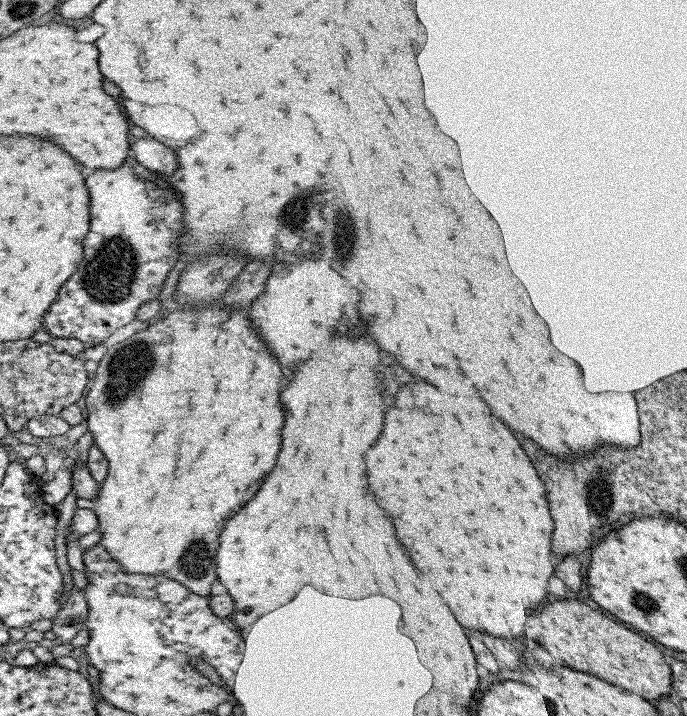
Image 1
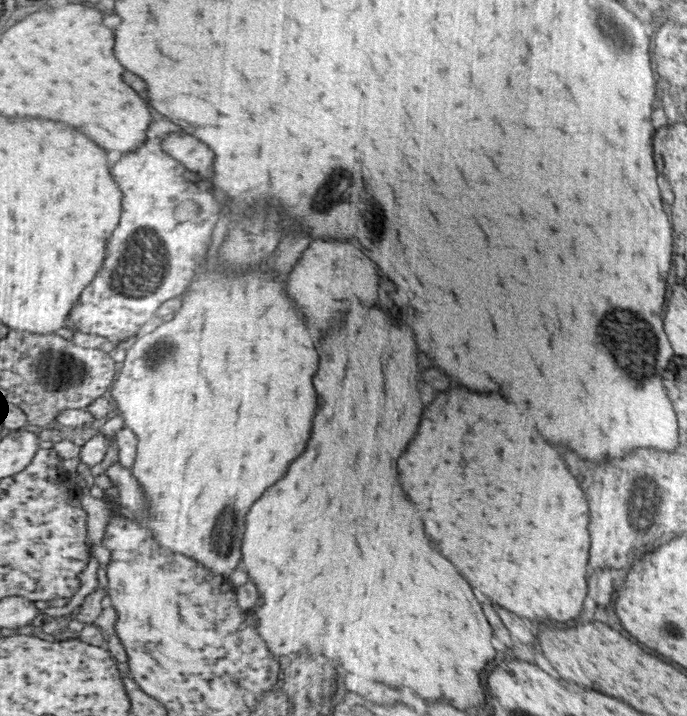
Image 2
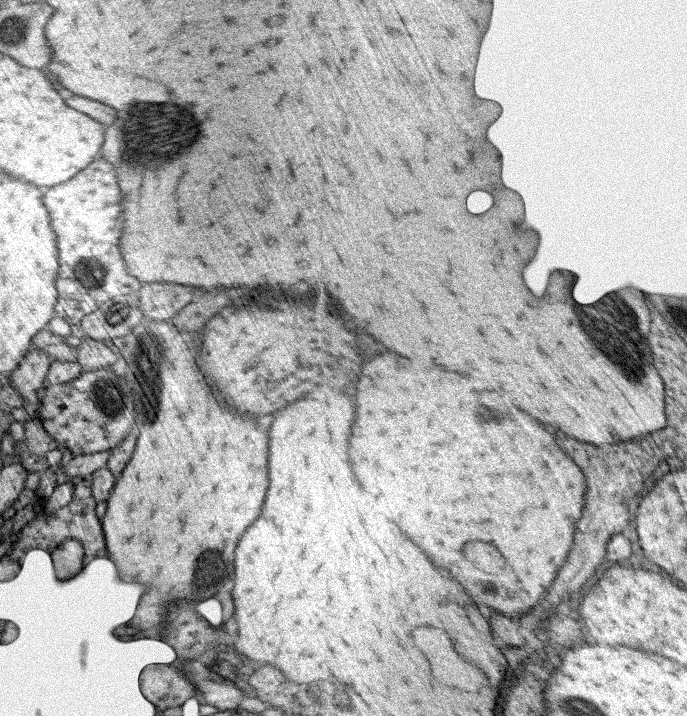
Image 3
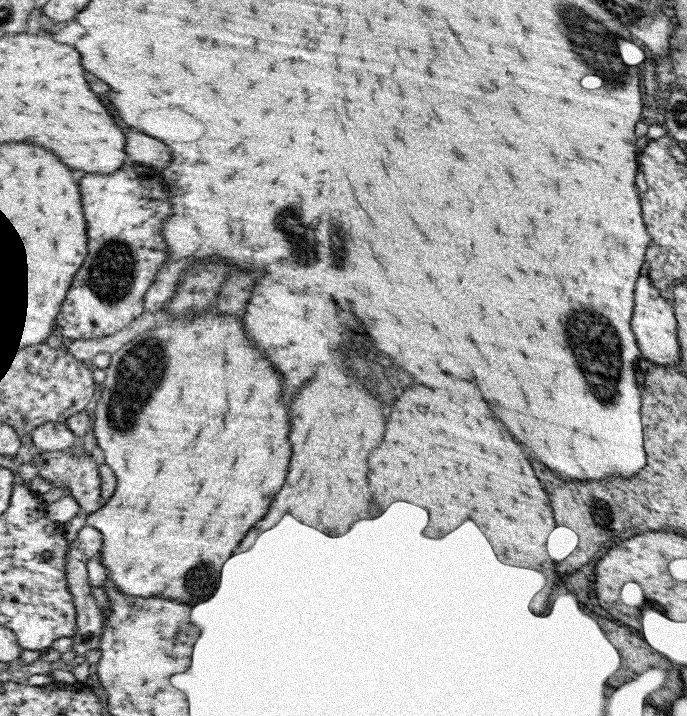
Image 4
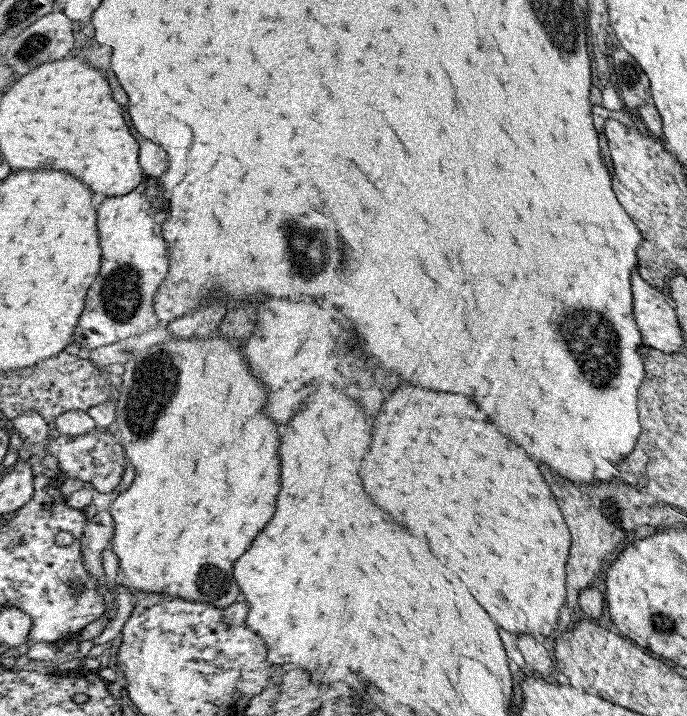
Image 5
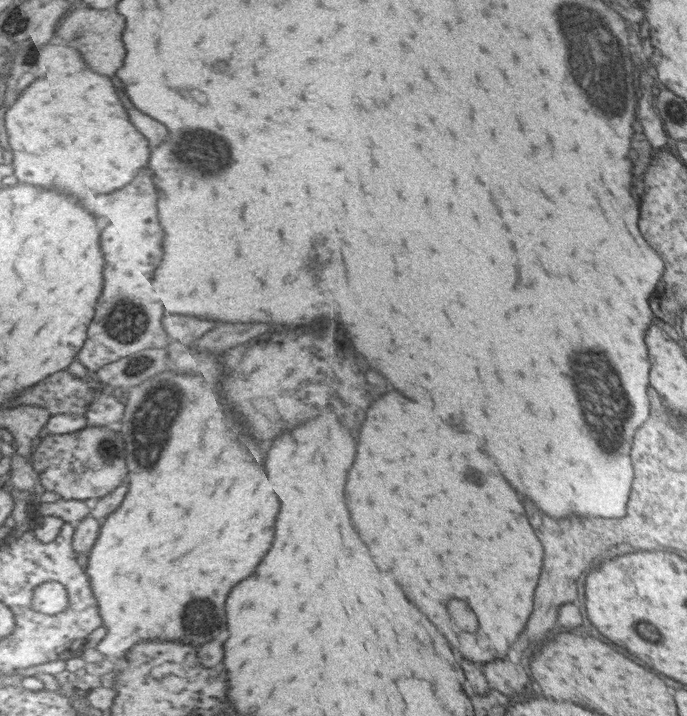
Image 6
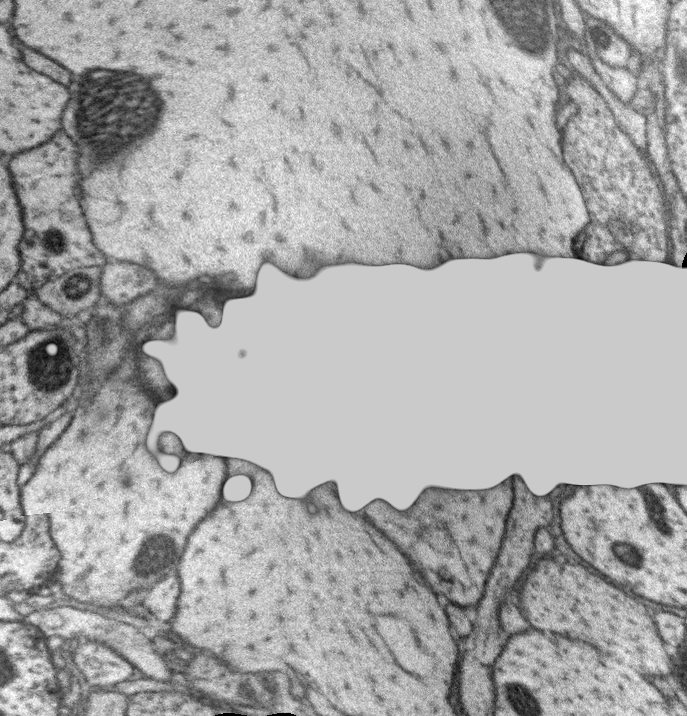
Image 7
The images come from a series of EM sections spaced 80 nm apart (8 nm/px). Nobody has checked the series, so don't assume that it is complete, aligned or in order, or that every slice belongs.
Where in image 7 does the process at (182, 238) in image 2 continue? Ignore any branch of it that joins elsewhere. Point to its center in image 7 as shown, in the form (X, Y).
(57, 237)

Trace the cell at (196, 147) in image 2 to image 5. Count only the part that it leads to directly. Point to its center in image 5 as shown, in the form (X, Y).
(154, 162)

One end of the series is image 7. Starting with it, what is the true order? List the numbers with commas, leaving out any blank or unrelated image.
7, 3, 6, 5, 4, 1, 2

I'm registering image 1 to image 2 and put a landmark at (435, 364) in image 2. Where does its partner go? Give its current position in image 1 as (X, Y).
(407, 362)

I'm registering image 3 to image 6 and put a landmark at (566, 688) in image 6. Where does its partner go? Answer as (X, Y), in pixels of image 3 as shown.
(618, 630)

